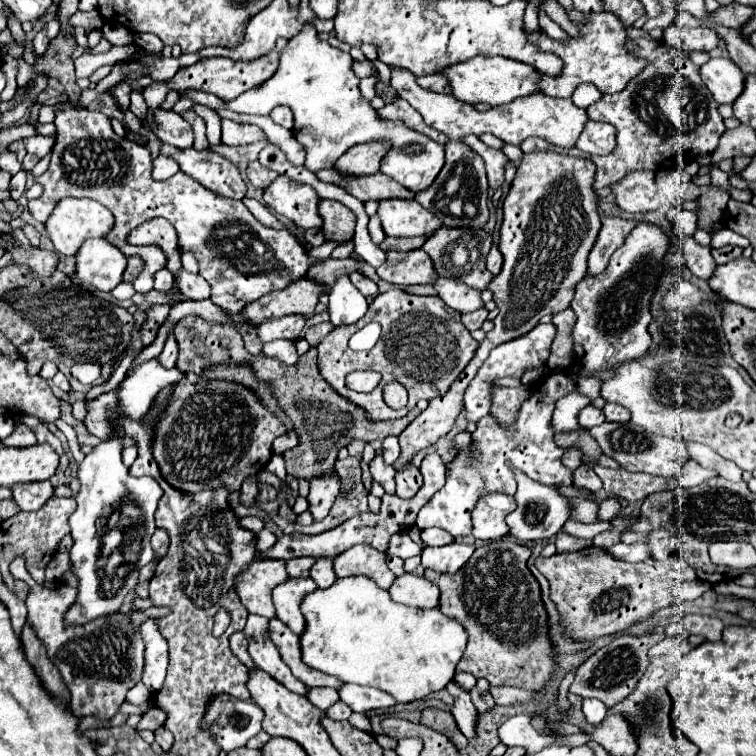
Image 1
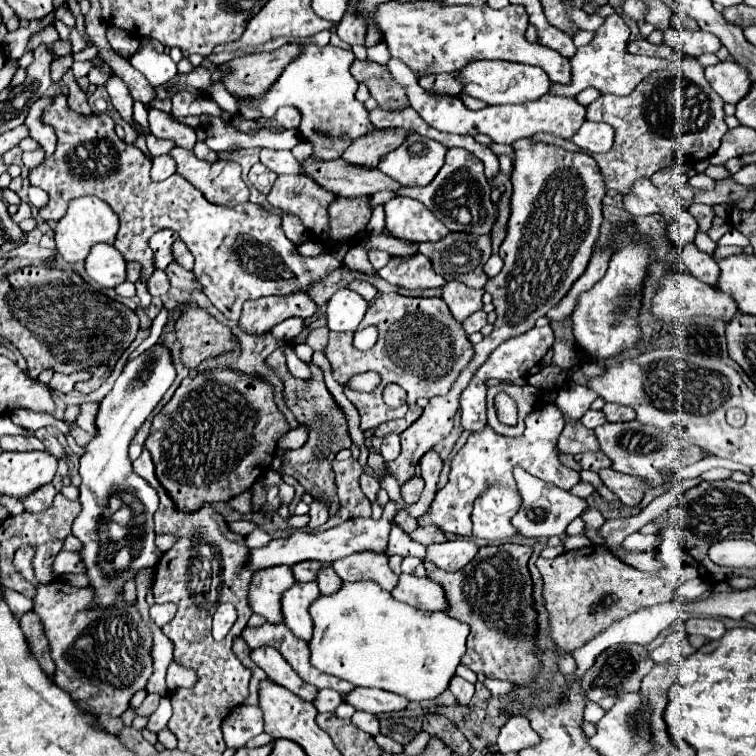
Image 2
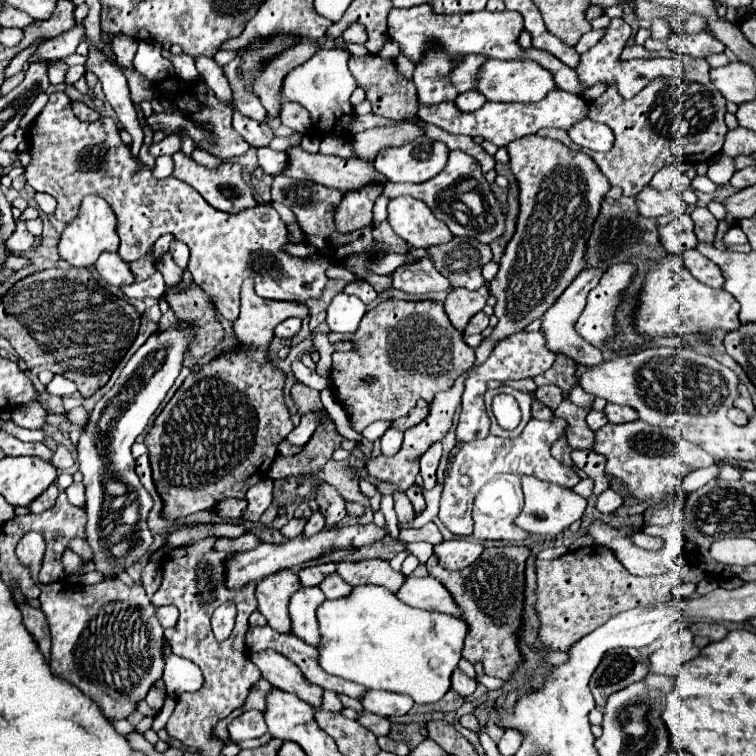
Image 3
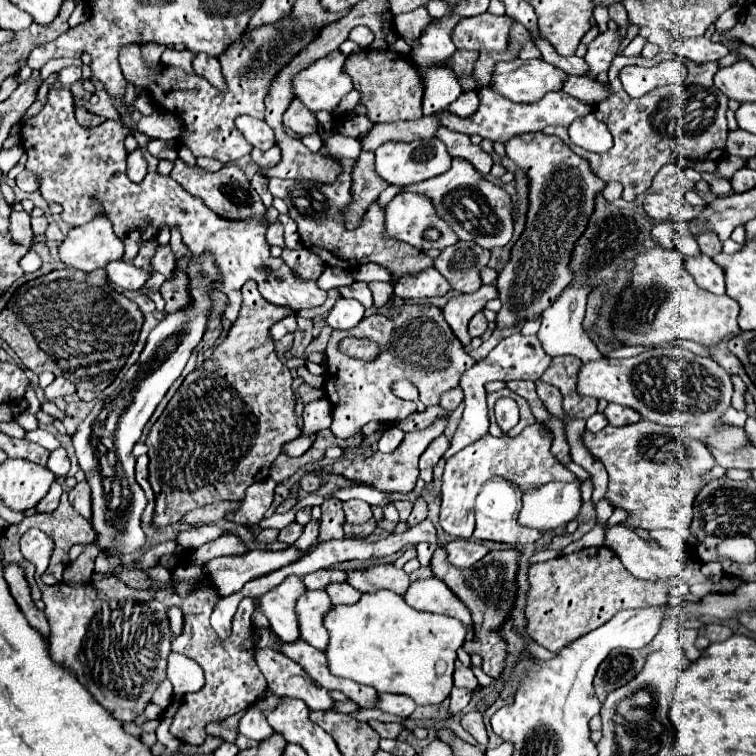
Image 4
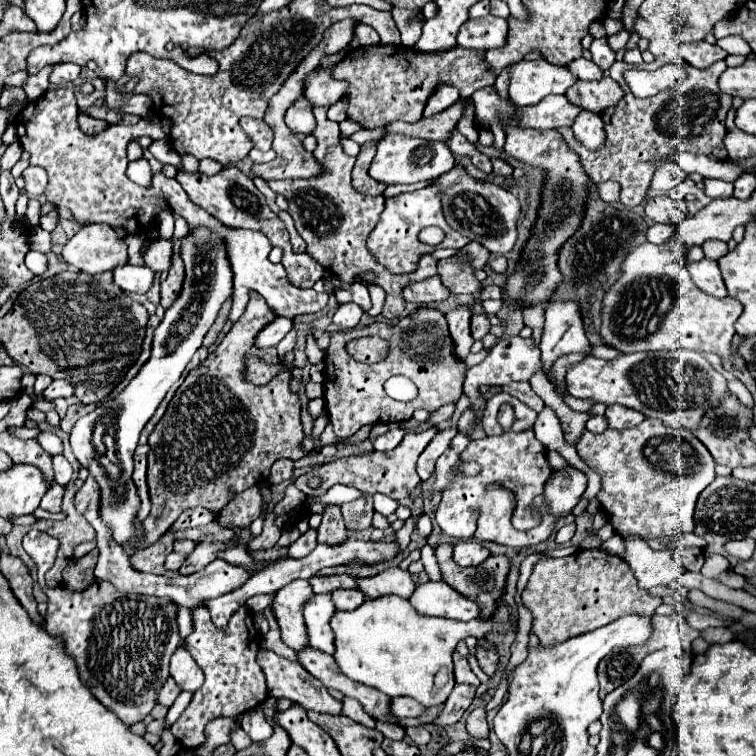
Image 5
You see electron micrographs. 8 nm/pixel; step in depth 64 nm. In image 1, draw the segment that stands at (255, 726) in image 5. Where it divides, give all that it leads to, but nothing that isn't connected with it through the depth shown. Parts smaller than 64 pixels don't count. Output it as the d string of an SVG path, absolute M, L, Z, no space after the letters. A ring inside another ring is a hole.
M218 694L218 696L210 696L210 700L206 704L202 730L212 736L212 740L220 746L220 750L232 752L232 750L244 746L252 736L256 736L262 730L262 720L264 720L264 712L252 700L240 700L230 694L222 694L222 696Z

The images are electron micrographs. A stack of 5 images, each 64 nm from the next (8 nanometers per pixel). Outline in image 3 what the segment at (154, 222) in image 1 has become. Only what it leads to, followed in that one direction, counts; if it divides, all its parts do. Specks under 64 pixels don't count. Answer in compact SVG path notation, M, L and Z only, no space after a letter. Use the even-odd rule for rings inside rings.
M162 234L162 236L154 242L154 264L158 264L160 258L168 252L168 246L170 246L172 240L174 240L172 234Z

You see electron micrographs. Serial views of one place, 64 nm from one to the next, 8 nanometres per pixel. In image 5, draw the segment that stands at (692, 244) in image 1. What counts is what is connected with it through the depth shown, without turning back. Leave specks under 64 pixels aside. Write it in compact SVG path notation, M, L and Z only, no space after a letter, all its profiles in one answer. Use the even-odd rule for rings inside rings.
M702 258L700 262L688 262L688 272L690 272L694 284L700 290L704 290L706 294L712 294L718 298L726 296L726 286L724 286L720 268L714 260Z

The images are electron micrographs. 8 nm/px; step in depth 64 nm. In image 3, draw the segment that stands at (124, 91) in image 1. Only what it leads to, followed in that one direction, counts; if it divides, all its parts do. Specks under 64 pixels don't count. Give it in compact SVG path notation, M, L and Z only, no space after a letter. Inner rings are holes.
M90 44L86 68L92 70L100 78L106 100L112 104L114 112L118 114L118 120L122 122L126 132L132 136L132 154L138 158L138 150L144 142L144 134L142 134L140 122L136 120L136 106L130 100L130 90L128 90L126 78L120 74L120 70L116 66L106 62L106 56L100 54L94 44Z

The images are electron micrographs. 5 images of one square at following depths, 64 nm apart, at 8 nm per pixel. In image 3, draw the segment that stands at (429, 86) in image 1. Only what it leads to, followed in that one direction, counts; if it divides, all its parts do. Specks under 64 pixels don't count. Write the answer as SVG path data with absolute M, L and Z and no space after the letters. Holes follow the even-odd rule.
M466 56L452 72L450 82L458 92L466 92L472 88L472 76L476 76L476 68L484 62L484 56Z

